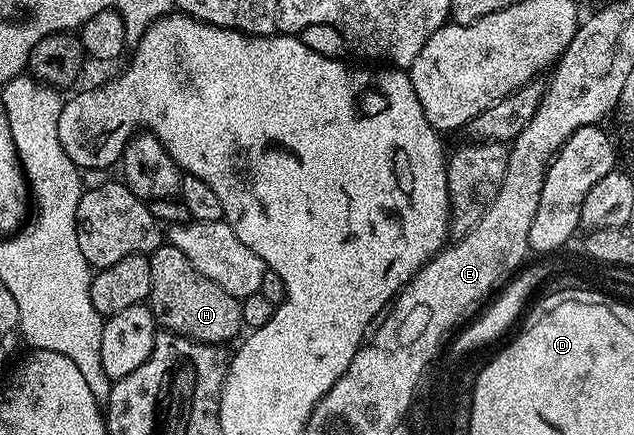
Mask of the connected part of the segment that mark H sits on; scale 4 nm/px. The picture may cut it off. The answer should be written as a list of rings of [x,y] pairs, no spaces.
[[[162,244],[150,256],[150,296],[148,302],[157,323],[169,334],[180,334],[195,342],[228,344],[244,321],[240,311],[241,299],[230,296],[226,288],[214,284],[210,276],[202,276],[177,246]]]

